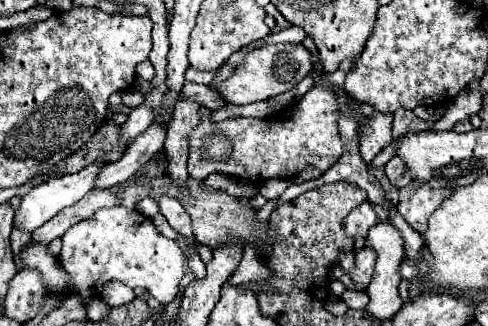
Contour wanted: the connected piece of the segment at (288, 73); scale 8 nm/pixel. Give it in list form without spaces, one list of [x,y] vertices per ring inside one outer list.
[[[281,43],[281,45],[265,45],[261,49],[251,51],[243,63],[217,85],[217,93],[231,105],[249,105],[257,101],[267,101],[273,95],[291,91],[299,81],[303,81],[311,71],[311,55],[303,45]]]

